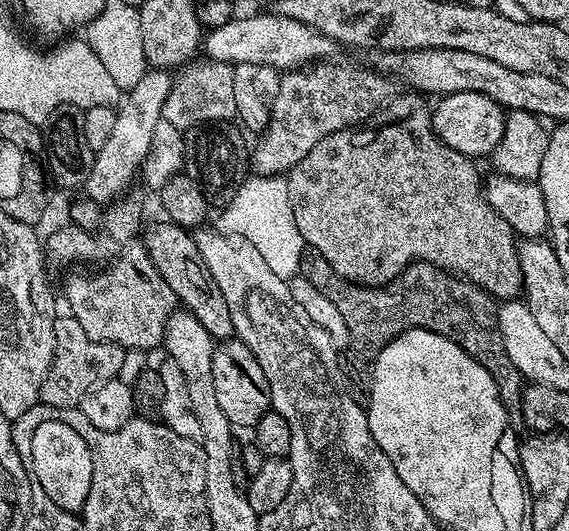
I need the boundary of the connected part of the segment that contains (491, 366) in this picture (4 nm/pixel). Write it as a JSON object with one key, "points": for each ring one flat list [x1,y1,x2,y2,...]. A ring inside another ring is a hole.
{"points":[[313,249,304,250,303,260,299,262,302,278,309,280,341,312,345,320,345,329,349,329,349,340,360,352,377,353,389,341,402,331,409,329,429,329,453,341,469,357,473,357,493,377,499,390,501,401,507,410,507,421,510,430,519,433,524,430,523,421,523,388,525,376,519,372,505,351,503,338,499,332,499,316,496,300,485,289,476,283,451,274,433,263,410,263,391,283,381,287,362,287,360,283,351,283,342,279]]}

